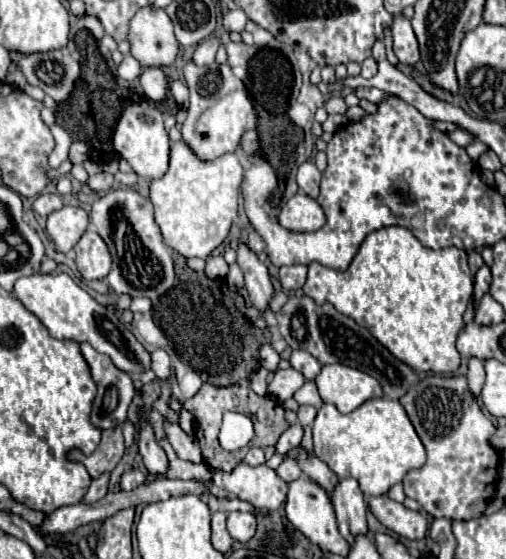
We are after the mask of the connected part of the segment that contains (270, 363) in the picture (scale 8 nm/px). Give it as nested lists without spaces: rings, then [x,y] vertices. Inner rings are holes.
[[[264,343],[264,345],[260,347],[260,363],[262,363],[266,369],[276,371],[278,361],[280,361],[280,357],[278,357],[278,353],[272,349],[272,345],[270,345],[270,343]]]

